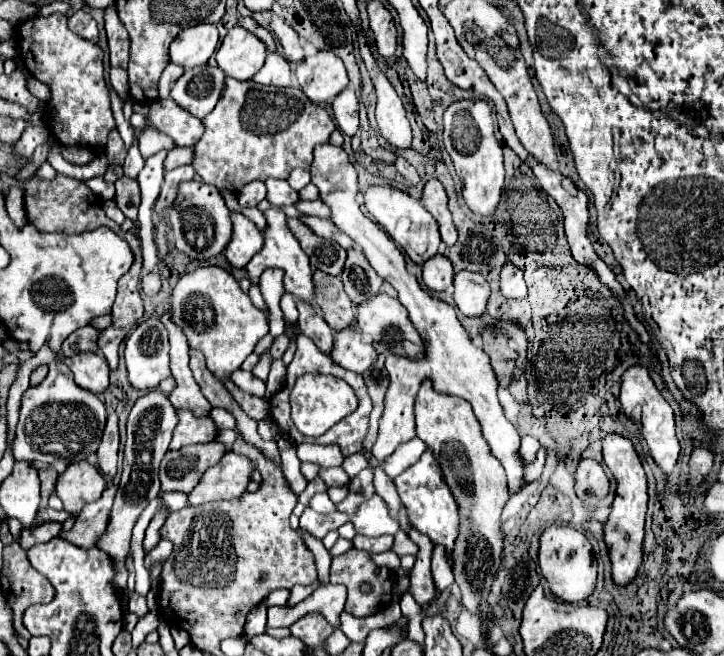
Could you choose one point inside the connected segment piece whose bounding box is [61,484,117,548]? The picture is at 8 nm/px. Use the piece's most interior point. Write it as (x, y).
(92, 522)

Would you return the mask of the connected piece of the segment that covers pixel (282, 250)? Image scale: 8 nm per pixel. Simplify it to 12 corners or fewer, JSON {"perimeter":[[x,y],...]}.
{"perimeter":[[279,208],[263,212],[265,244],[247,264],[258,285],[285,270],[285,290],[309,302],[313,268]]}

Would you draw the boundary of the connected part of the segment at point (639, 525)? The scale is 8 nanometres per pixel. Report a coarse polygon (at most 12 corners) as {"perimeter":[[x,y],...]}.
{"perimeter":[[601,440],[617,480],[605,542],[613,582],[641,566],[647,476],[633,442]]}

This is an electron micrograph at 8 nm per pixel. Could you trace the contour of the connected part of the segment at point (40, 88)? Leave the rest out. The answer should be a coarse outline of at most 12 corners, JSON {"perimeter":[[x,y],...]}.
{"perimeter":[[34,77],[27,81],[27,88],[45,103],[51,97],[49,86]]}

